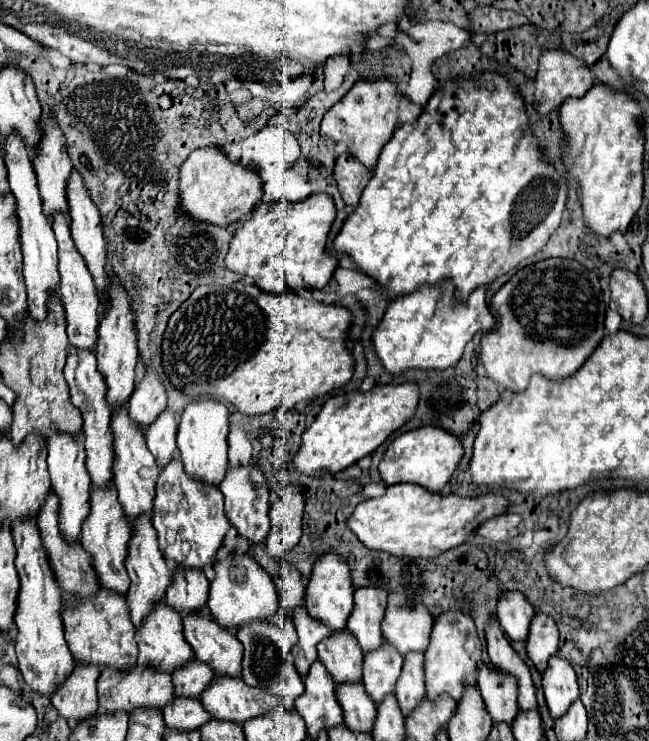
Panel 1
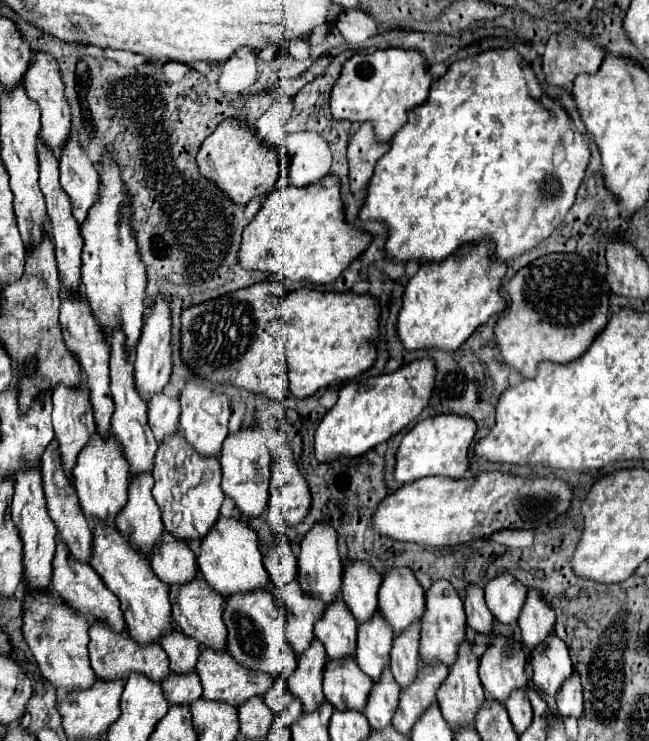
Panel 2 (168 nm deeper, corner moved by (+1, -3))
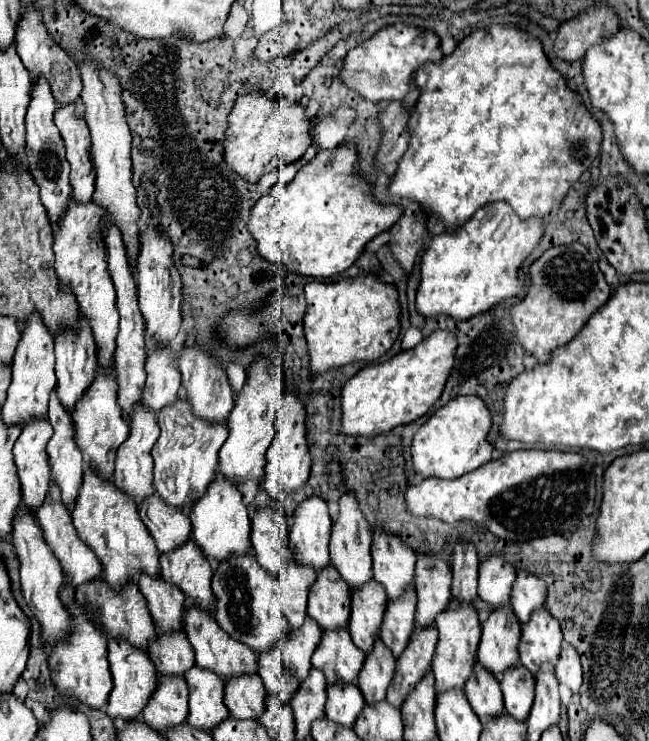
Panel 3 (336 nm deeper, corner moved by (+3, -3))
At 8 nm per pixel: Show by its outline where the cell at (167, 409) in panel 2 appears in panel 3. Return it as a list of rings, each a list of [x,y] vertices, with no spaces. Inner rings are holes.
[[[170,347],[162,351],[150,351],[146,359],[146,387],[142,393],[144,405],[152,411],[160,411],[164,405],[176,401],[180,391],[180,371],[174,367],[174,353]]]

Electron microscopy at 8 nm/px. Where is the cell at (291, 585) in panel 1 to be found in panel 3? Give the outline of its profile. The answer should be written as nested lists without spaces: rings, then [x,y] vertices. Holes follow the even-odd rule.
[[[272,507],[256,509],[252,517],[250,541],[258,563],[272,577],[278,577],[278,567],[288,545],[288,525],[284,513]]]

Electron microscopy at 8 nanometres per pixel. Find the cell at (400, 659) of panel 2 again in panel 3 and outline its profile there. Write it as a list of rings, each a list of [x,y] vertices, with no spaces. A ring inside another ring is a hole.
[[[414,585],[406,587],[406,595],[402,595],[402,599],[388,599],[386,603],[386,619],[382,621],[380,639],[392,649],[394,657],[398,657],[404,651],[414,631],[414,611],[416,611]]]

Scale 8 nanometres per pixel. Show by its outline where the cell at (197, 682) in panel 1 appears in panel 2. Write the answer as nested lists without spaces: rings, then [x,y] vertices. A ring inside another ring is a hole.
[[[174,625],[172,635],[162,639],[162,649],[166,651],[166,655],[170,659],[172,673],[186,675],[196,669],[196,663],[200,657],[200,645],[194,639],[182,635],[176,625]]]

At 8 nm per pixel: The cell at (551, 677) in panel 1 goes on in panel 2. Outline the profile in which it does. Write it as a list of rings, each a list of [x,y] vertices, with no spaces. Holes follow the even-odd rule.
[[[554,633],[532,651],[532,681],[540,687],[542,693],[554,697],[560,687],[566,683],[568,675],[572,675],[572,661],[568,657],[568,647]]]

